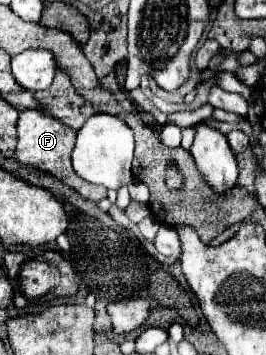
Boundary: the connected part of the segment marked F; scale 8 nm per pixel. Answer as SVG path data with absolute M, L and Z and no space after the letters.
M26 108L20 112L18 118L18 146L16 146L16 160L20 164L26 166L34 166L42 172L48 172L52 176L56 176L58 180L62 180L66 186L74 188L76 192L80 192L84 198L92 200L92 202L100 202L102 198L106 198L106 188L102 186L94 186L90 182L84 182L74 170L72 170L72 150L74 150L74 142L76 142L76 132L68 126L64 126L58 118L52 118L40 110L34 108Z

